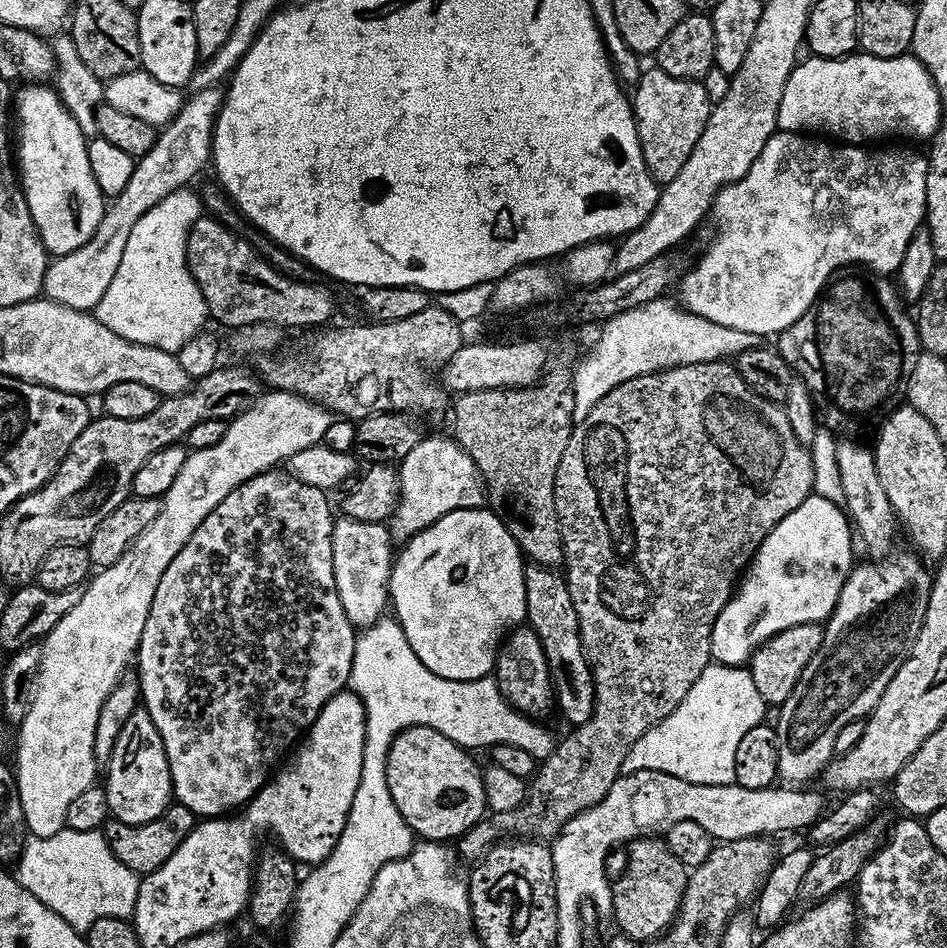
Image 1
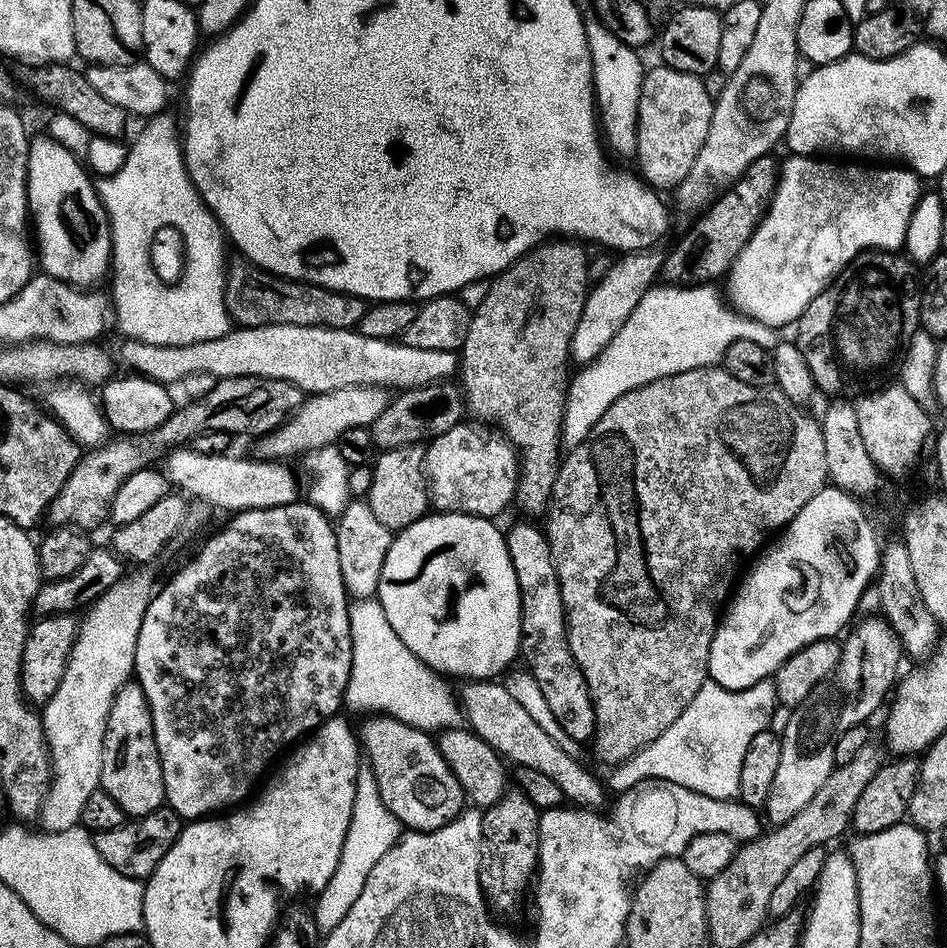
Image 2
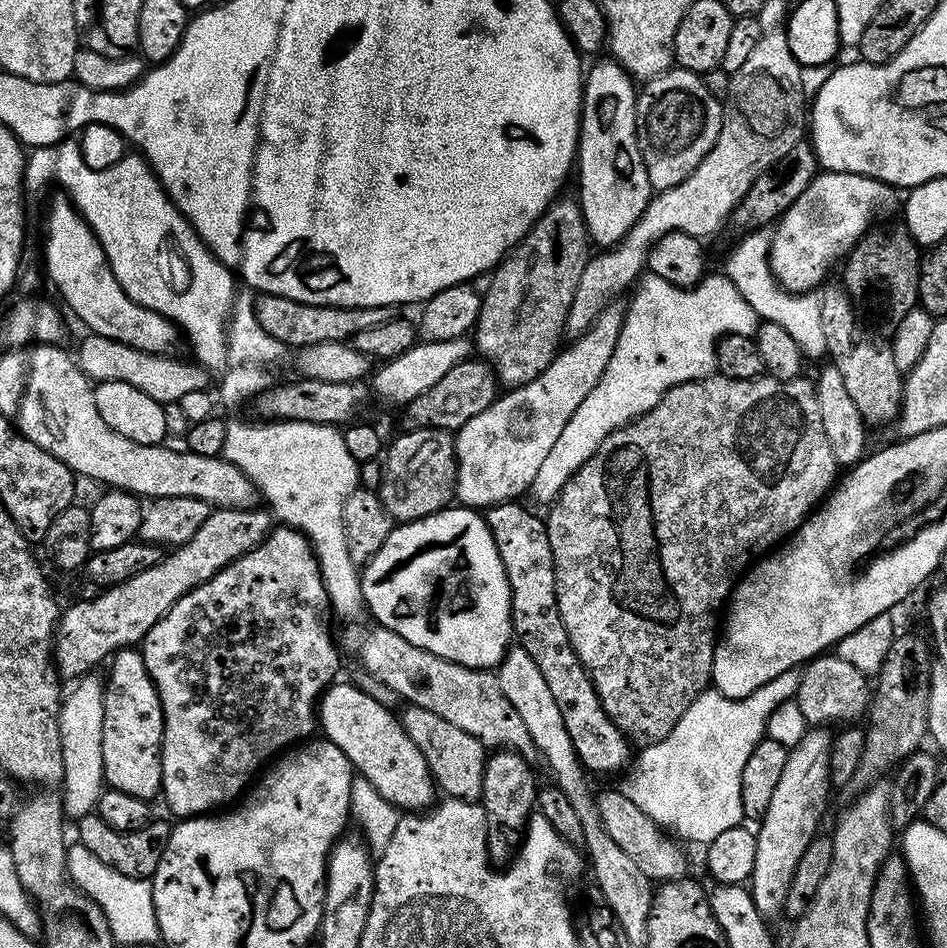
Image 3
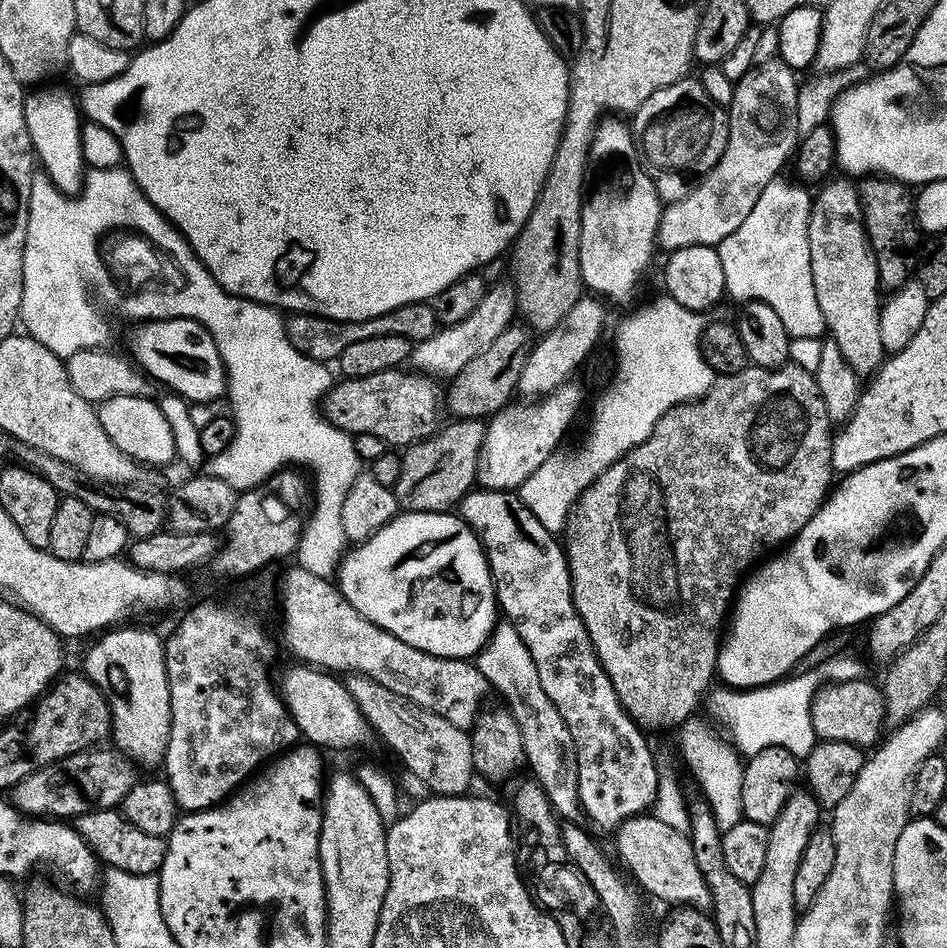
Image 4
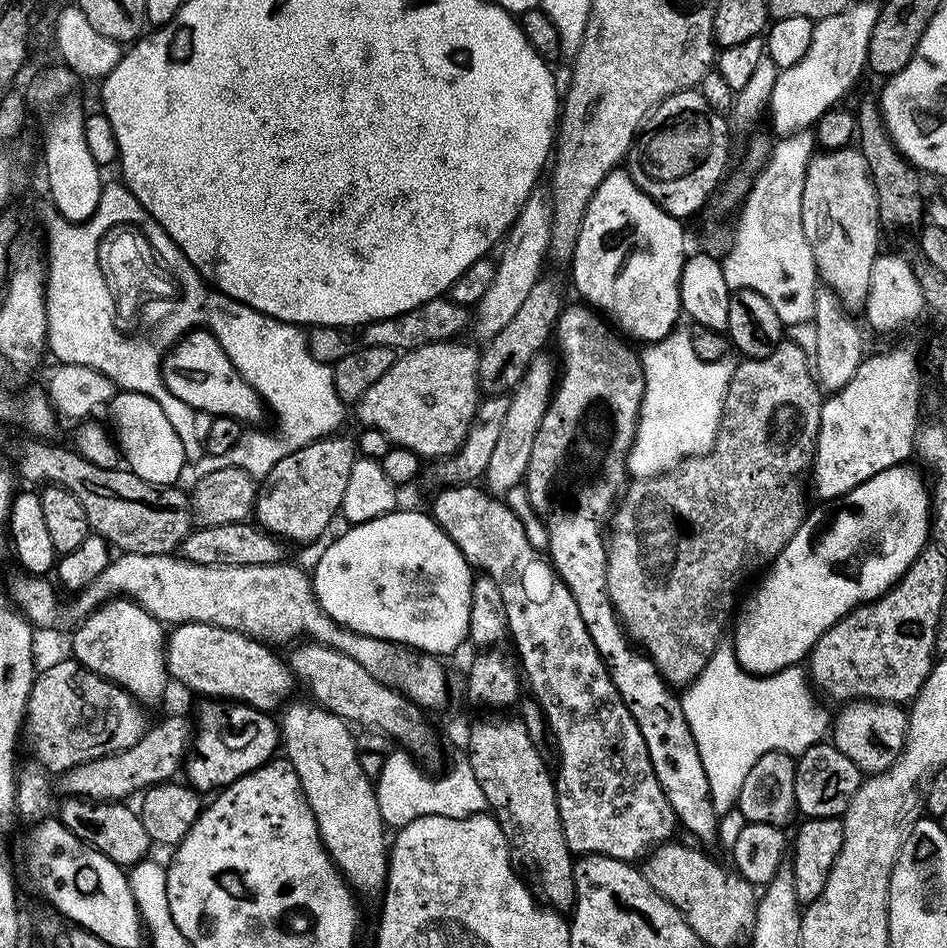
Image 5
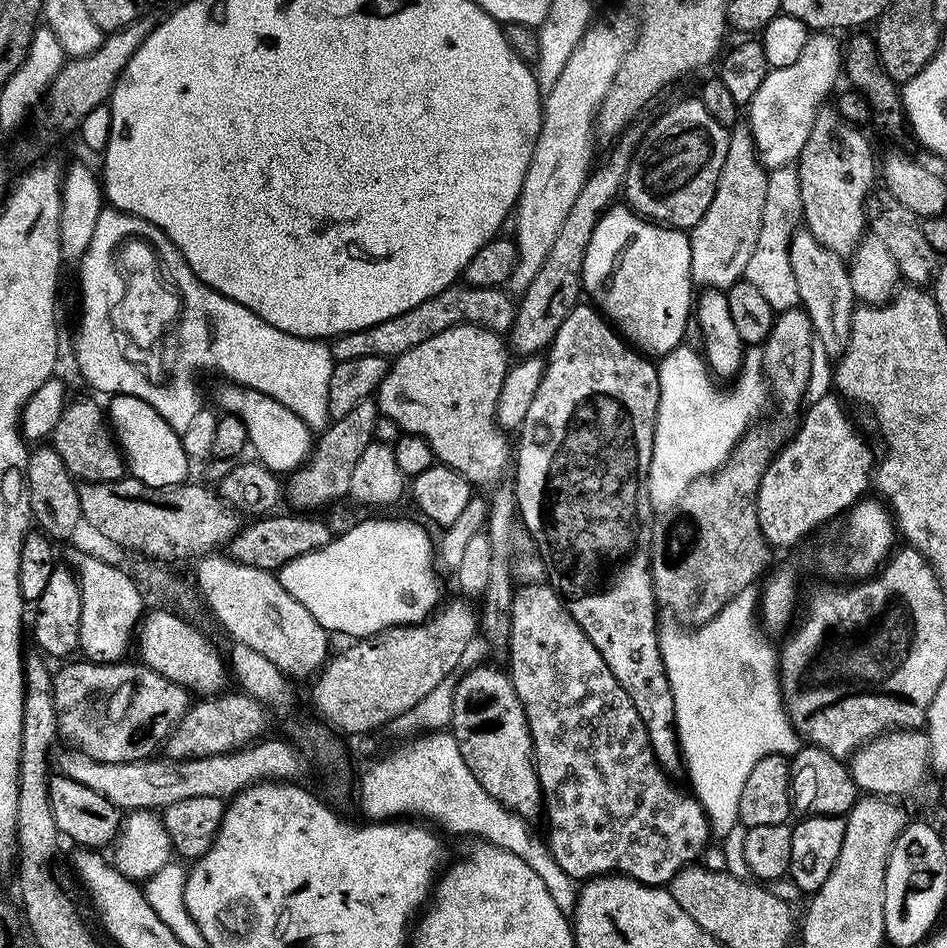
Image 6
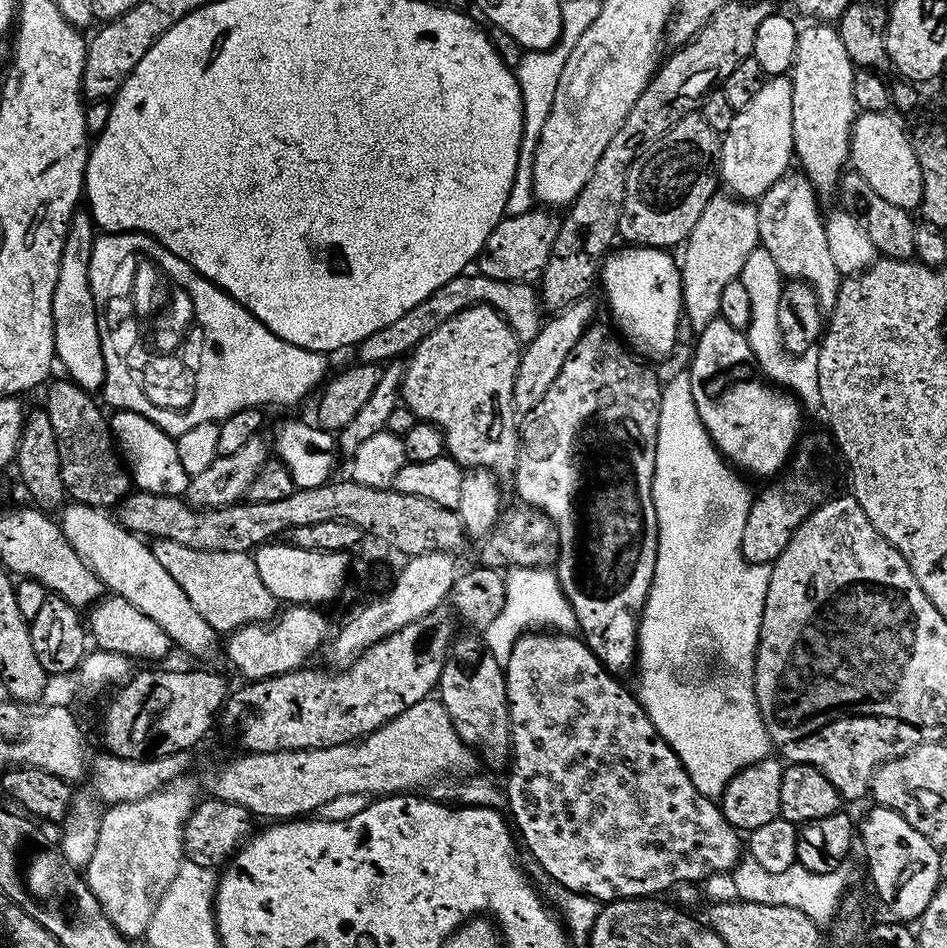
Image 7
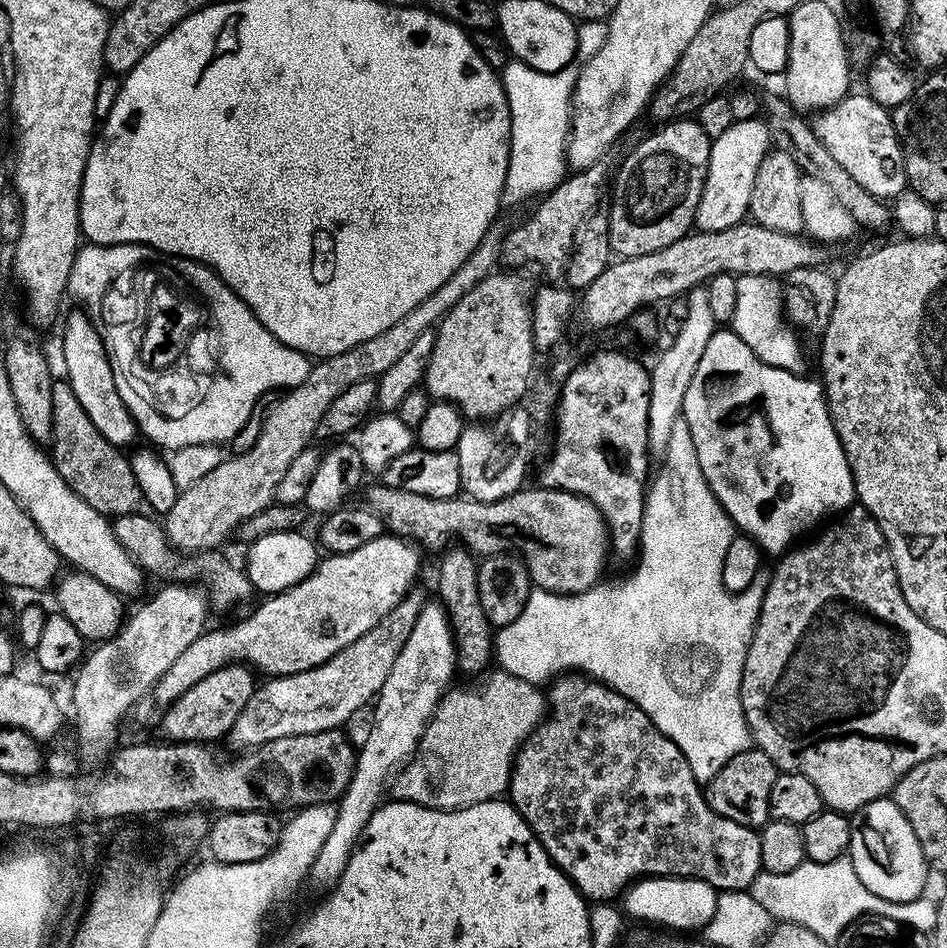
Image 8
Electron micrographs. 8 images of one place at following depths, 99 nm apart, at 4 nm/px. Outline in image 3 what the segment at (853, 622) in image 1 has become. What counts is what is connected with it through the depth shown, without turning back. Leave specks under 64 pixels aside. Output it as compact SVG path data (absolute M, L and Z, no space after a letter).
M812 726L804 733L796 747L789 751L786 767L782 770L778 786L770 798L770 807L755 829L758 854L754 858L754 870L750 877L750 891L754 906L766 918L780 916L784 911L786 890L794 878L798 858L802 858L806 846L821 831L820 819L828 808L828 767L833 733L824 726Z

